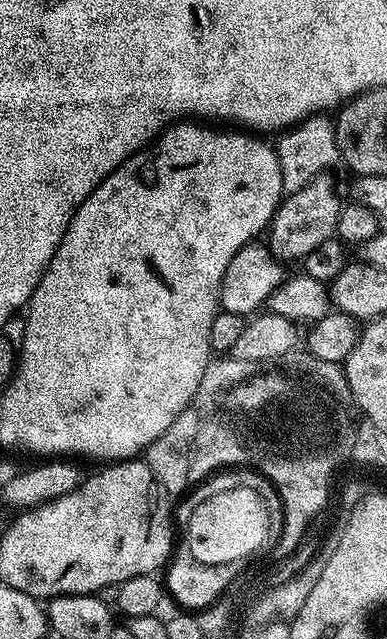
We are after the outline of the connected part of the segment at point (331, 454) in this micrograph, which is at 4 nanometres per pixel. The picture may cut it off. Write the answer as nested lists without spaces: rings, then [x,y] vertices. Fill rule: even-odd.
[[[294,350],[271,360],[239,361],[232,358],[213,358],[210,359],[207,370],[203,370],[201,381],[203,381],[203,386],[209,386],[211,390],[227,390],[227,392],[223,392],[223,396],[227,398],[227,402],[225,402],[227,408],[233,410],[231,412],[233,414],[231,422],[237,428],[233,432],[239,432],[237,440],[241,442],[241,466],[260,472],[277,488],[277,492],[281,496],[281,511],[285,514],[285,521],[283,522],[283,534],[279,538],[277,545],[275,545],[275,552],[278,557],[292,557],[298,551],[296,548],[300,546],[301,539],[305,536],[305,531],[310,529],[313,524],[310,516],[315,516],[314,512],[324,513],[326,511],[327,506],[325,503],[329,500],[329,479],[332,478],[333,471],[345,459],[348,461],[352,457],[352,446],[355,444],[356,430],[359,425],[359,409],[353,402],[351,386],[345,377],[344,367],[335,361],[324,361],[322,358],[315,357],[308,350]]]

